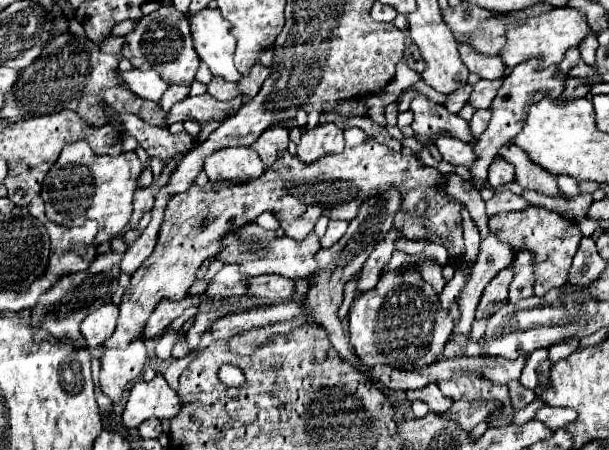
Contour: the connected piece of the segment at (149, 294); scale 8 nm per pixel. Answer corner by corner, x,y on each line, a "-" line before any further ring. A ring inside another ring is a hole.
346,128
344,140
346,146
342,154
326,154
310,164
302,162
298,156
290,156
288,150
282,150
282,154
278,154
278,160
258,180
230,184
228,204
218,200
214,190
204,190
198,184
192,184
190,190
184,194
172,196
166,206
156,248
152,256
144,260
142,268
134,272
130,288
124,290
118,326
104,346
126,348
126,344
134,340
134,336
142,336
144,324
158,300
184,298
194,284
196,272
202,262
214,258
220,252
224,236
232,230
242,228
244,224
254,222
262,212
272,211
286,236
302,240
308,236
308,232
314,230
314,224
320,216
350,220
358,214
358,206
362,204
362,200
376,196
382,188
386,188
386,184
398,184
404,204
398,220
394,220
394,226
402,228
402,234
406,238
442,238
444,246
454,258
464,252
464,242
460,236
456,236
462,226
462,206
442,192
442,188
438,186
440,172
436,168
420,166
414,156
404,156
402,152
394,152
378,144
374,138
368,138
360,128
-
420,200
428,202
426,216
422,220
414,220
414,216
404,218
404,212
412,212

